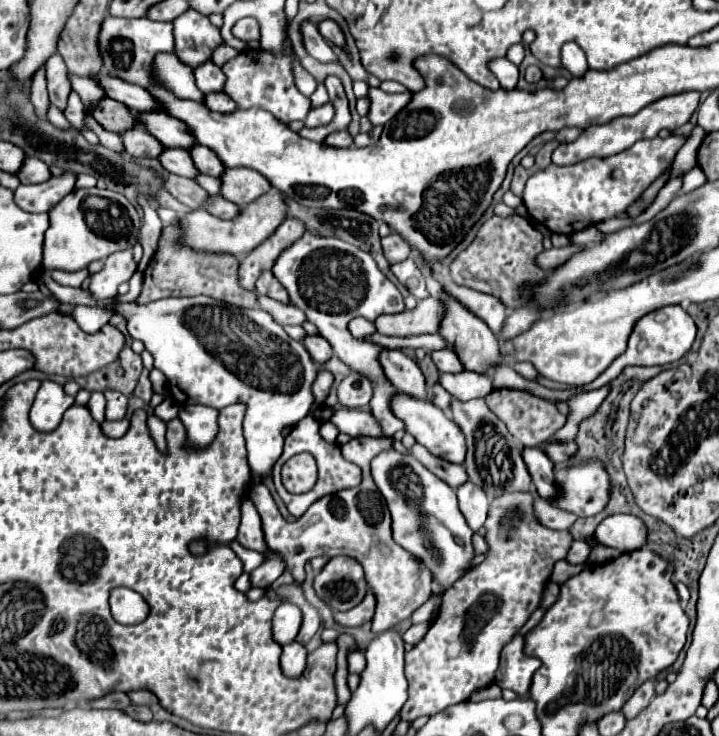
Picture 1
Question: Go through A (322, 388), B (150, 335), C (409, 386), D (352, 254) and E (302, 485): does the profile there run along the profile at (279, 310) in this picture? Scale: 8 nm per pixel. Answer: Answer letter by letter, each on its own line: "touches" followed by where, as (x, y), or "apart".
A: apart
B: touches (271, 316)
C: apart
D: touches (300, 309)
E: apart

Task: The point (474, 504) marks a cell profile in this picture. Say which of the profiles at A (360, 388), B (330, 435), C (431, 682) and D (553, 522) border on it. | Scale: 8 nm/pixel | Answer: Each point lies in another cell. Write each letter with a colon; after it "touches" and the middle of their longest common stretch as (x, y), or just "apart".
A: apart
B: apart
C: touches (487, 512)
D: apart

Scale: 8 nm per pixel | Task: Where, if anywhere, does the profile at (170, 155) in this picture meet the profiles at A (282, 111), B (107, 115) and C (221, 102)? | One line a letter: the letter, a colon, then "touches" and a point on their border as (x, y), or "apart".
A: apart
B: apart
C: apart

